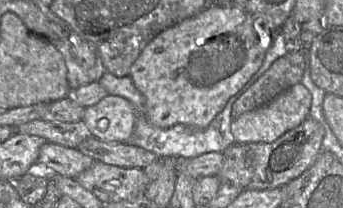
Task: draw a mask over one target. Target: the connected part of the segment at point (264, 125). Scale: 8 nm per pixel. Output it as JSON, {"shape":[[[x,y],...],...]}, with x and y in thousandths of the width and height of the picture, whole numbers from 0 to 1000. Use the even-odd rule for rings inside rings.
{"shape":[[[878,399],[813,452],[784,495],[743,529],[717,538],[676,577],[673,635],[685,692],[790,688],[837,630],[863,615],[901,563],[910,466]]]}

